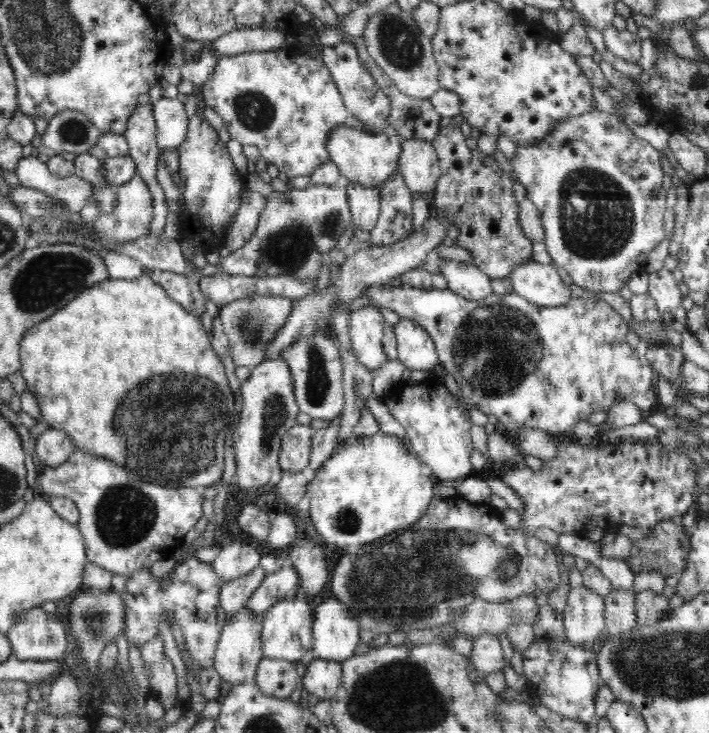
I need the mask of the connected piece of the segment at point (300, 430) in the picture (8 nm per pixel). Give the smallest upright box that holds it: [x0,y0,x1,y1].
[279,423,314,472]

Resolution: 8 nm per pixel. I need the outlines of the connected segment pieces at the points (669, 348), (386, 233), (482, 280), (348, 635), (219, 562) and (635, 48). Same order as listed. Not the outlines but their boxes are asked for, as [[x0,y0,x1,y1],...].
[[642,344,685,385],[365,172,412,247],[437,259,493,300],[312,597,360,663],[211,540,260,581],[602,25,642,64]]

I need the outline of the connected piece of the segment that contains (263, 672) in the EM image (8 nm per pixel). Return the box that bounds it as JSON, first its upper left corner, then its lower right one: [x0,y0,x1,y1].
[254,658,302,698]

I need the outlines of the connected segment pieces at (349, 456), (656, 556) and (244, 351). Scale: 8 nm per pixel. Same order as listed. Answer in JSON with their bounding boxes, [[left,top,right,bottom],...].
[[306,432,435,551],[624,519,691,577],[219,294,294,367]]

